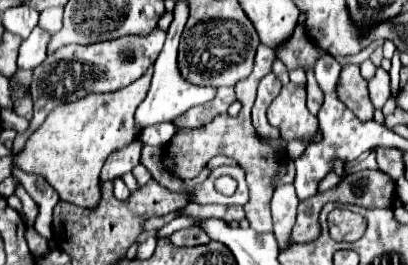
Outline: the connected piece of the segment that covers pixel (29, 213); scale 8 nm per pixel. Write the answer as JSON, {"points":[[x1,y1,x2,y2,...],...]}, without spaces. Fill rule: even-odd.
{"points":[[18,187,16,195,18,195,18,197,22,199,22,203,24,203,24,207,22,207,24,221,32,227,32,225,34,225,34,221,36,221,36,217,38,217,38,205,36,205,36,203,34,203,34,199,24,191,24,187]]}

